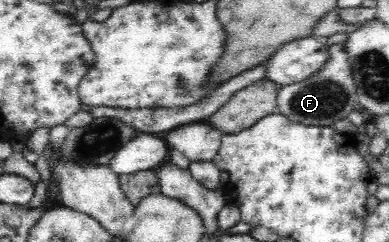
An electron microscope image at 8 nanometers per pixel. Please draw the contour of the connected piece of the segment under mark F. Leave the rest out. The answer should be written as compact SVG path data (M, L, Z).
M332 45L329 49L330 59L316 75L292 85L279 86L276 111L290 121L307 126L330 127L360 109L356 84L343 45Z

